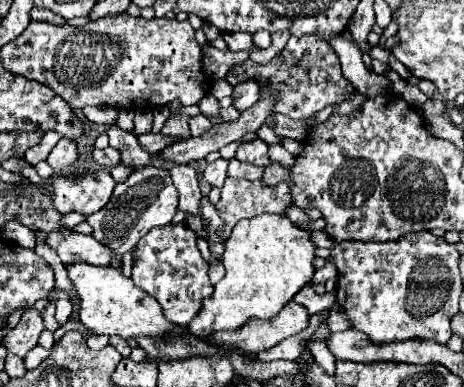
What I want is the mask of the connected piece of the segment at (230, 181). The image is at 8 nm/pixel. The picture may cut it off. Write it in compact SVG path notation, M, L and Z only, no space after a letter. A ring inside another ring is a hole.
M227 178L223 188L221 188L221 200L215 204L217 206L217 212L221 216L221 220L225 222L223 228L217 230L217 236L227 240L233 226L243 220L243 218L255 218L263 212L271 212L271 214L283 214L285 216L285 210L291 206L291 200L289 200L289 186L287 184L275 184L273 188L269 188L267 184L263 184L261 180L239 180L239 178Z

